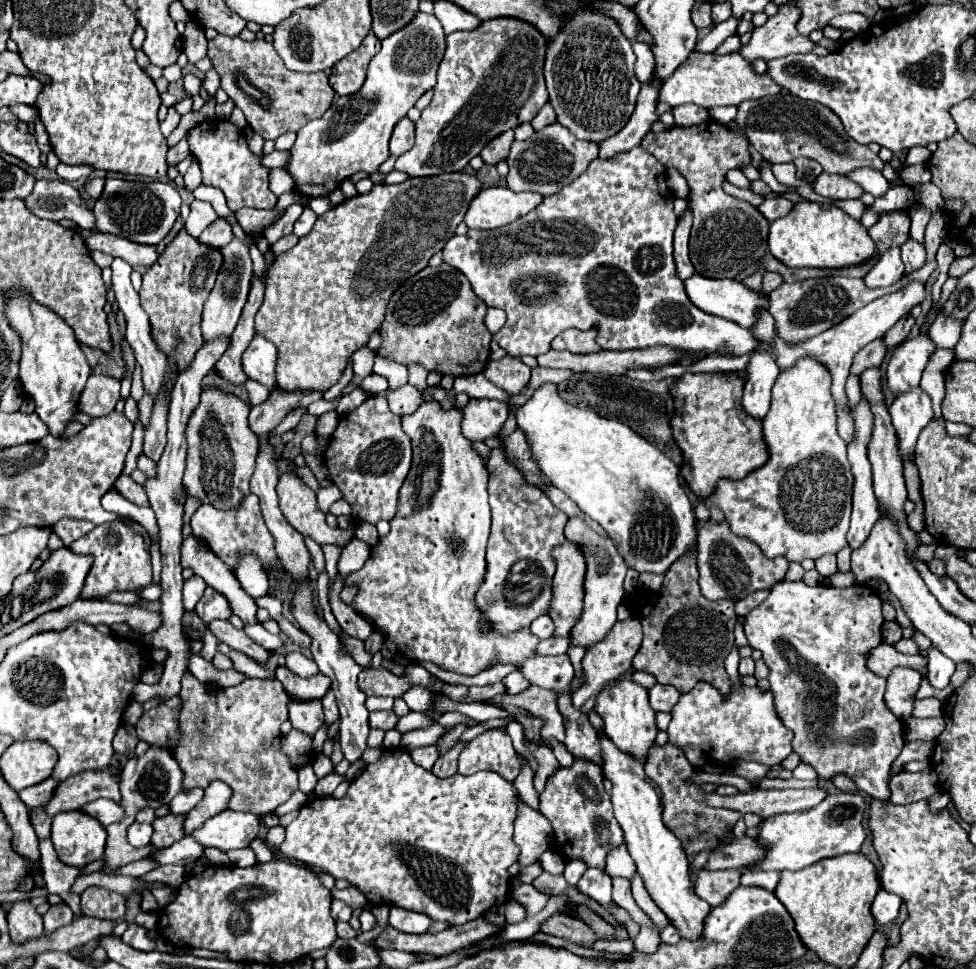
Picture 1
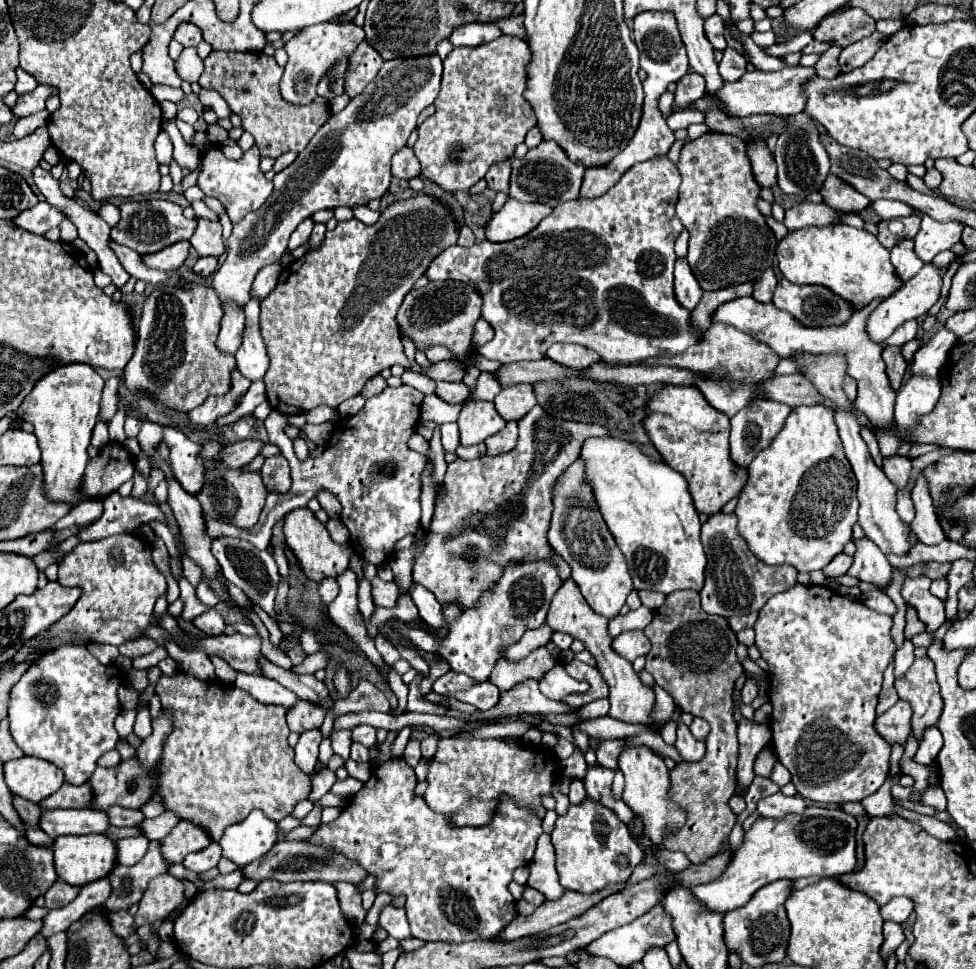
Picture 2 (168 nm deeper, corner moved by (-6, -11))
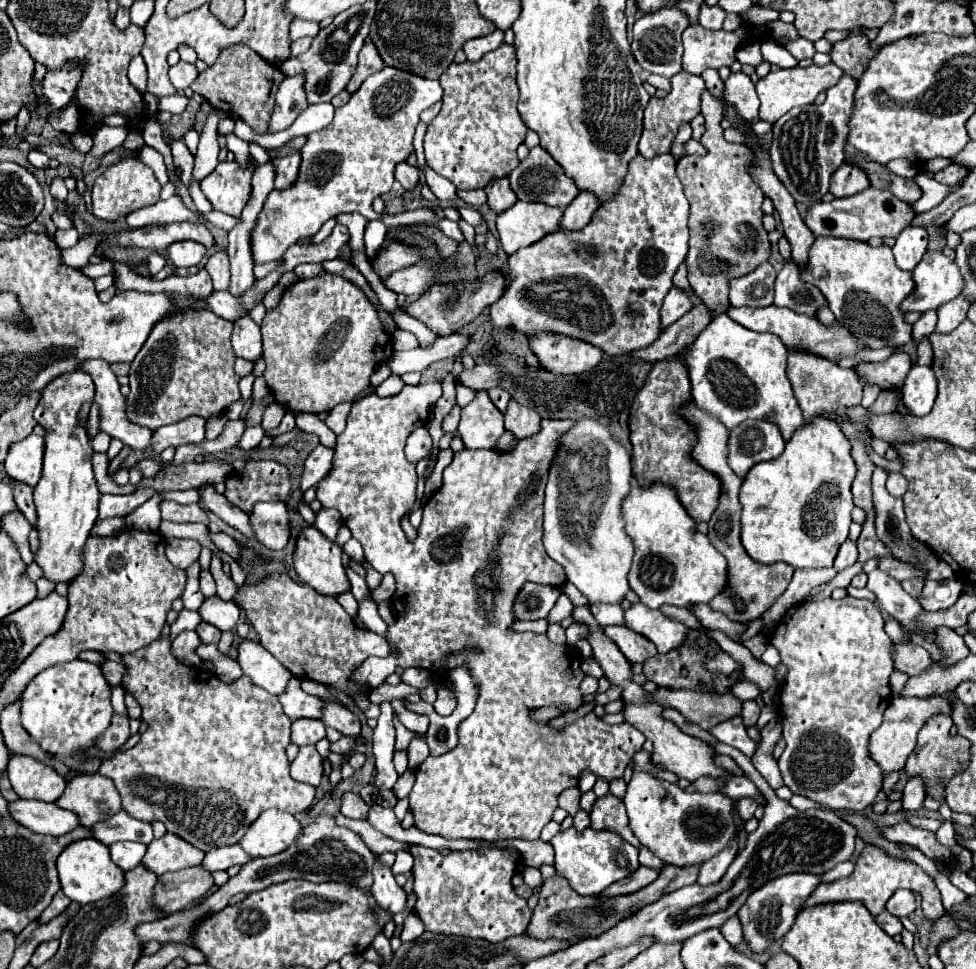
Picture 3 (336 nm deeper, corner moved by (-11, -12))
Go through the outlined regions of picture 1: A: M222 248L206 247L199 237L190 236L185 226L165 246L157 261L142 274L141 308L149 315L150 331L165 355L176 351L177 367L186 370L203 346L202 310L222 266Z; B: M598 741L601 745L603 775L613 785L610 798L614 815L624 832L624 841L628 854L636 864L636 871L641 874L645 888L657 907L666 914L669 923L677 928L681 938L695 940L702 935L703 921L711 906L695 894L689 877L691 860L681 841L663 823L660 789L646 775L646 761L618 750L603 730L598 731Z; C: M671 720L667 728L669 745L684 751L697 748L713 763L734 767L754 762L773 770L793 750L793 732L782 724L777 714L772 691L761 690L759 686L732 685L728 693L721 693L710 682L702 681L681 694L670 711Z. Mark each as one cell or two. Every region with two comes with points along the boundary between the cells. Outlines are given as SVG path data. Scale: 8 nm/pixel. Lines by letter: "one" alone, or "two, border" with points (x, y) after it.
A: one
B: one
C: one

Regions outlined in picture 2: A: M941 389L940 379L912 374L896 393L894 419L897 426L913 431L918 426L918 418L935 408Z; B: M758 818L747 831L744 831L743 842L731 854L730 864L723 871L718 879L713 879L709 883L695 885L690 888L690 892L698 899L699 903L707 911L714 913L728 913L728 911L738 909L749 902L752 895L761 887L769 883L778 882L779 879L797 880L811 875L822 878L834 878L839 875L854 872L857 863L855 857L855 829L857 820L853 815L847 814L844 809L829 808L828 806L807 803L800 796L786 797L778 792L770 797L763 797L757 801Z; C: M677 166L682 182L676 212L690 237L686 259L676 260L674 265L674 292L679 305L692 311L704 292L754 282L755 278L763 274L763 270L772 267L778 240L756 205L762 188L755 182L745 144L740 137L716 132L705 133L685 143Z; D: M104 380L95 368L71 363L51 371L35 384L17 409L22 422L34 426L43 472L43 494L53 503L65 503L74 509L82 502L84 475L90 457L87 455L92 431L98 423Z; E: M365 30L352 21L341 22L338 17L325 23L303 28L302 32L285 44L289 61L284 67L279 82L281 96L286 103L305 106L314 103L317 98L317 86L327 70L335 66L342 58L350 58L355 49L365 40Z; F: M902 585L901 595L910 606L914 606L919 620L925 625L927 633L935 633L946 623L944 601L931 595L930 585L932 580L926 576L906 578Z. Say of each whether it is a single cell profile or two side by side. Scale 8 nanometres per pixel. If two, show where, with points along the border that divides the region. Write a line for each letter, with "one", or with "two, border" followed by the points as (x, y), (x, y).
A: one
B: two, border (809, 803), (800, 813), (787, 813), (783, 817), (759, 817)
C: two, border (686, 259), (692, 275), (704, 291)
D: one
E: one
F: one

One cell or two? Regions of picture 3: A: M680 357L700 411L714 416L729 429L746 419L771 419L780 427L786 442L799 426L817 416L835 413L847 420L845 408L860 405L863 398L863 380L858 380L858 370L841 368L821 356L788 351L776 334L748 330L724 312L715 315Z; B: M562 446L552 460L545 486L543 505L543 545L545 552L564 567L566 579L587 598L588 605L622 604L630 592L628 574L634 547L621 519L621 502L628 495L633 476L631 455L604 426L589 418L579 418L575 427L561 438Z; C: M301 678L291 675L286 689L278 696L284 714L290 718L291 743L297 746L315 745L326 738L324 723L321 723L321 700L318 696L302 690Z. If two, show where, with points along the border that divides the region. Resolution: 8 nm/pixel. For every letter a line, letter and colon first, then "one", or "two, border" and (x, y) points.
A: two, border (789, 351), (786, 360), (786, 373), (795, 400), (805, 420)
B: one
C: two, border (320, 719), (318, 717), (300, 717), (292, 721)

